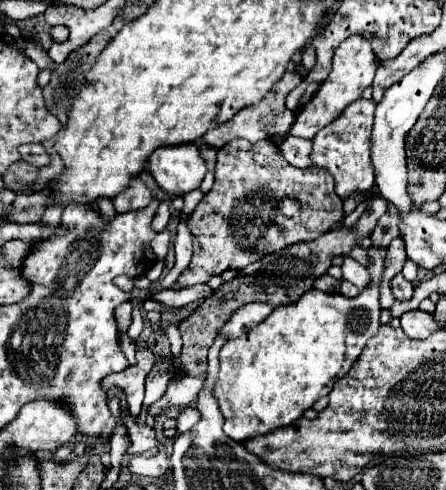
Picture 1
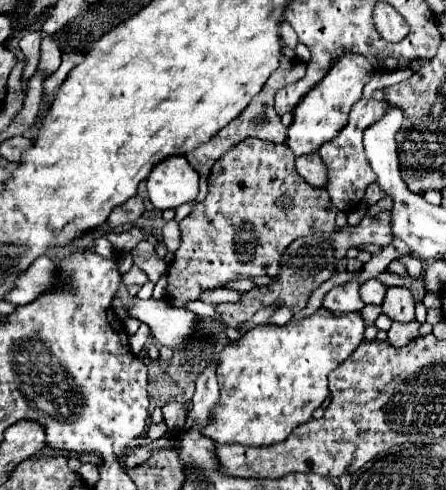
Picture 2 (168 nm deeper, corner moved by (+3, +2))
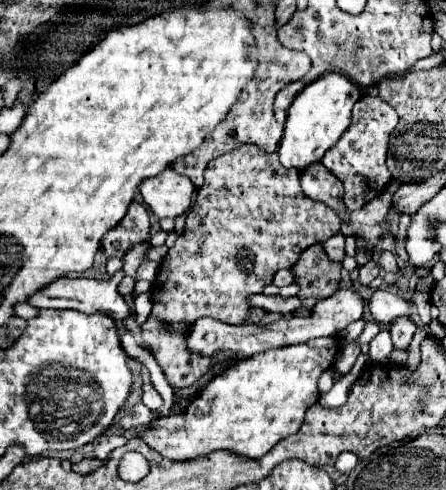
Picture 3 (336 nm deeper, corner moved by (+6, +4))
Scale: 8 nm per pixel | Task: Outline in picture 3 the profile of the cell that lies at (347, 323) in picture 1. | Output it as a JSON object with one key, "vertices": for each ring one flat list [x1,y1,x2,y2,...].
{"vertices":[[313,338,303,344,281,346,281,348,265,350,257,356,237,360,221,374,215,374,215,378,203,388,199,400,195,400,187,410,183,410,179,416,175,414,175,416,155,418,143,432,139,432,139,436,149,446,153,446,159,454,173,460,197,458,197,456,209,454,211,450,231,450,245,458,261,458,279,440,299,430,305,410,319,400,317,380,325,370,333,366,335,356,341,350,339,346,341,346,339,338]]}

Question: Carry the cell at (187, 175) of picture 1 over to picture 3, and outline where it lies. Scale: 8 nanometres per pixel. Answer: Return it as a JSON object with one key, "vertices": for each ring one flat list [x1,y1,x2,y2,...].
{"vertices":[[167,166,161,174,141,184,141,196,157,218,175,218,183,214,193,200,195,186,189,178]]}

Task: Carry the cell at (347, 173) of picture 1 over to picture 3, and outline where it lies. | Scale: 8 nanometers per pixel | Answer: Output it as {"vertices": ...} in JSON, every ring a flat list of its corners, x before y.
{"vertices":[[363,96,353,106,351,126,345,130,341,140,329,148,323,156,323,164,327,170,331,170,345,186,343,204,349,212,359,210,365,202,373,200,375,196,383,194,385,184,391,180,391,172,385,164,387,146,389,146,389,134,397,124,397,112,391,104,387,104,381,98,375,96]]}

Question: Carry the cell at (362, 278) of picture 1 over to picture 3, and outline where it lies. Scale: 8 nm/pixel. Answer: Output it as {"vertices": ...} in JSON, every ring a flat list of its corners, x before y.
{"vertices":[[375,290,367,304,373,320,377,322,391,322,393,318,409,316,407,300,393,290]]}

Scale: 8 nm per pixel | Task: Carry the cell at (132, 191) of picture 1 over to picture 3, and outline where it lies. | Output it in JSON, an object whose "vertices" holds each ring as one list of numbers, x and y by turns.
{"vertices":[[131,202,125,218,103,236,103,248,107,256,123,258,127,248,145,242,149,238,149,210,145,204]]}

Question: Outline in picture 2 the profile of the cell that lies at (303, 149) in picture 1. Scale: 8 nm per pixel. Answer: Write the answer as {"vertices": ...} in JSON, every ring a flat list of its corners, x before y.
{"vertices":[[318,152,296,158,296,170,308,184,314,184,316,188,326,188,328,170]]}

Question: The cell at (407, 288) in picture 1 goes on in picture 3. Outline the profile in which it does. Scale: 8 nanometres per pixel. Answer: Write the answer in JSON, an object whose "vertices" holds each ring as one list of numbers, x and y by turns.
{"vertices":[[403,316,403,318,395,318,391,324,389,324,389,332,393,334,393,344,395,348,407,348,413,334,415,334,417,326,411,318]]}

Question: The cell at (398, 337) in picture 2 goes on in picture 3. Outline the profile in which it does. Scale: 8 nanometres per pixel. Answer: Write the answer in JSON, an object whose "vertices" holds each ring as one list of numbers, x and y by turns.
{"vertices":[[381,330,369,344,369,358,371,358,371,362,389,364,391,350,393,350,391,334,389,334,389,330]]}

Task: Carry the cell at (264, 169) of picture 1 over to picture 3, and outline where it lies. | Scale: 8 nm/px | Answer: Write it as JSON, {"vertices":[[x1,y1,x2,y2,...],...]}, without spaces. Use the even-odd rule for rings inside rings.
{"vertices":[[241,144,229,154,223,154,221,158,209,162,205,170,205,184,197,190,195,204,185,220,185,230,179,234,173,248,169,248,151,286,153,310,147,324,143,324,143,340,155,352,155,360,163,368,169,384,173,388,193,386,207,374,213,364,223,364,225,360,235,356,235,352,215,354,213,358,193,354,185,350,185,346,181,346,181,336,177,336,177,330,185,330,189,322,201,316,217,318,227,324,243,324,249,310,249,304,245,300,247,294,263,292,263,288,271,284,277,270,291,268,297,262,305,246,325,242,337,232,339,214,327,204,305,196,299,184,299,172,295,168,285,168,279,162,277,152,269,154,255,144],[161,322,167,322,171,326,171,334,163,334,159,330]]}

